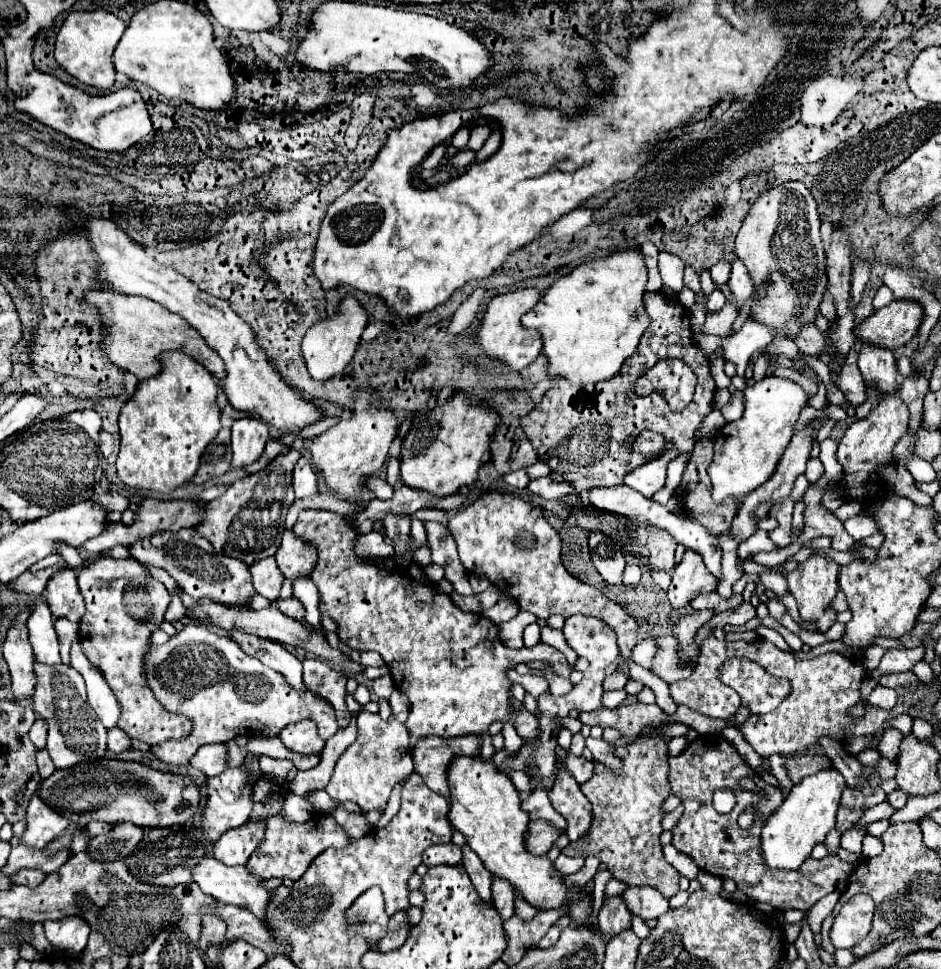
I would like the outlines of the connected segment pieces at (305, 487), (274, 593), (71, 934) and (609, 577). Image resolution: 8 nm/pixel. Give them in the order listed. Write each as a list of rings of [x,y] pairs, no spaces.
[[[300,457],[296,467],[294,467],[294,493],[296,499],[304,499],[310,495],[318,493],[318,485],[316,485],[316,473],[310,467],[310,461],[306,457]]]
[[[266,557],[262,559],[260,563],[254,563],[250,567],[252,571],[252,583],[254,583],[254,589],[264,595],[266,599],[270,601],[276,601],[278,595],[280,595],[280,587],[282,587],[282,581],[284,581],[284,575],[280,573],[278,565],[276,565],[276,559],[274,557]]]
[[[66,917],[60,921],[44,921],[44,933],[54,949],[80,953],[86,947],[90,927],[82,917]]]
[[[610,549],[610,555],[592,555],[592,563],[606,583],[610,583],[610,585],[622,583],[624,555],[620,549]]]

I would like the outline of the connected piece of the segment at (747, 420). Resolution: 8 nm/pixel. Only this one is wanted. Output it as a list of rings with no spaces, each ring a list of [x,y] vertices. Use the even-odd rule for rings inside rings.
[[[772,375],[764,377],[752,387],[746,387],[742,393],[746,407],[742,419],[724,425],[714,439],[714,459],[708,467],[714,503],[722,503],[728,497],[740,501],[772,477],[780,457],[784,455],[784,449],[794,435],[794,425],[800,417],[800,411],[808,401],[800,385]]]

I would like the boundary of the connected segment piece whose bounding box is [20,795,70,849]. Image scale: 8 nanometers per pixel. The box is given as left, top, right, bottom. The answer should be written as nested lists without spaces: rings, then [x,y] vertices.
[[[34,795],[26,809],[26,825],[28,827],[20,837],[20,845],[44,849],[52,839],[60,837],[70,827],[70,821],[56,811],[50,811],[50,807],[44,807],[44,803]]]

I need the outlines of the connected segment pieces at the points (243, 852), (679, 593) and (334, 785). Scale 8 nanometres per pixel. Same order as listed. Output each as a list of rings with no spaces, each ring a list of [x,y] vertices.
[[[246,823],[234,831],[226,831],[214,845],[214,857],[226,865],[246,865],[252,851],[262,843],[262,823]]]
[[[686,551],[680,565],[672,573],[668,587],[668,599],[674,611],[684,609],[698,593],[710,593],[716,589],[716,577],[706,569],[702,557],[694,551]]]
[[[362,711],[356,719],[358,737],[340,755],[334,775],[326,785],[326,793],[336,801],[352,801],[362,807],[362,811],[378,809],[384,813],[392,789],[412,773],[410,759],[410,735],[404,723],[396,719],[382,721],[378,713]]]

